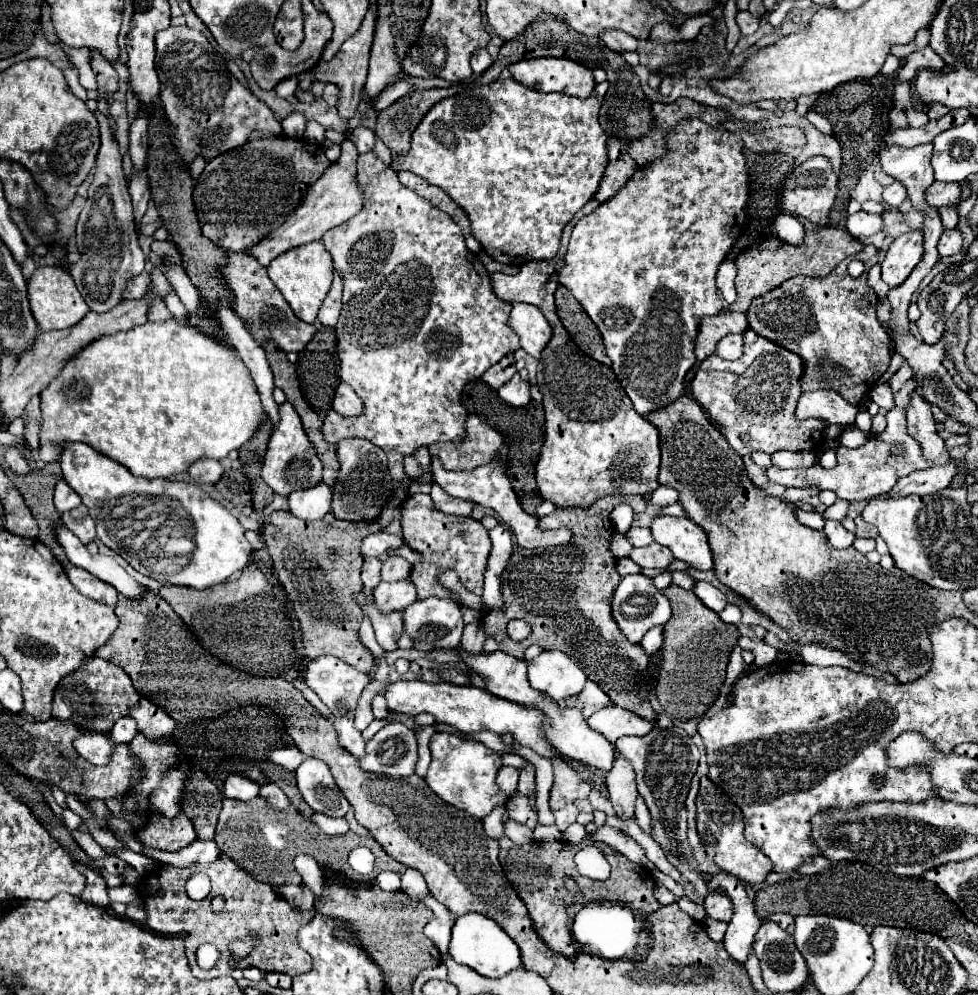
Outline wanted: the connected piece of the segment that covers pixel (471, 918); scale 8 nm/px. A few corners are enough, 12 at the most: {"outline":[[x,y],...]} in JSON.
{"outline":[[465,913],[449,953],[479,975],[523,967],[517,943],[493,919]]}

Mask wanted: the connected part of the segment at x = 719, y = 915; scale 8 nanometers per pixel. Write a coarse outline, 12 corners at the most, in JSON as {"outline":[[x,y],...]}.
{"outline":[[709,891],[703,905],[711,919],[727,923],[733,903],[721,891]]}

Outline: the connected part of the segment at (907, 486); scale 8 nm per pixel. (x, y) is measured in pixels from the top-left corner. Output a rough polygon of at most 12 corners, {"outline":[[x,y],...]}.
{"outline":[[951,461],[913,471],[891,495],[931,495],[947,489],[959,473]]}

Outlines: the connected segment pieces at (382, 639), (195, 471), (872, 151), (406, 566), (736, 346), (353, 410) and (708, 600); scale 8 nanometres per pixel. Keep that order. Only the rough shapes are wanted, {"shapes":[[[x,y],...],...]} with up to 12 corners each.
{"shapes":[[[365,599],[363,611],[373,623],[377,643],[393,651],[401,637],[401,613],[381,615]],[[201,459],[189,467],[195,483],[215,485],[223,467],[215,459]],[[893,77],[849,81],[813,109],[843,149],[841,191],[889,133]],[[391,555],[381,569],[383,581],[409,577],[413,565]],[[725,335],[715,355],[737,361],[743,353],[743,335]],[[347,383],[337,387],[333,409],[345,417],[361,415],[363,403]],[[697,581],[695,593],[715,613],[727,605],[725,593],[707,581]]]}

